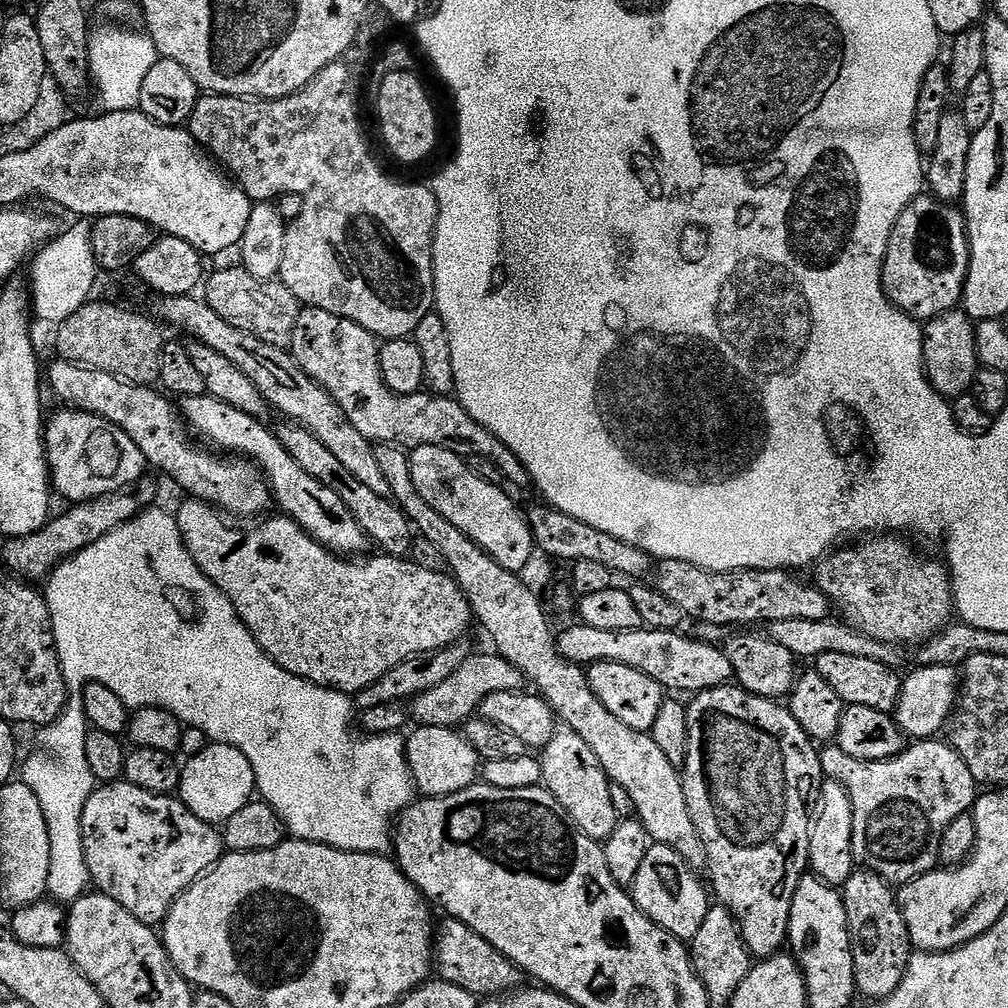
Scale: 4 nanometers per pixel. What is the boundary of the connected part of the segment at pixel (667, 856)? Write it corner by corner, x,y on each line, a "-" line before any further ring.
653,843
642,866
638,866
638,874
630,889
632,900
646,916
659,928
666,929
670,935
685,942
691,942
698,930
702,930
702,922
706,922
710,907
709,889
707,892
703,882
692,872
695,872
693,865
687,864
673,848

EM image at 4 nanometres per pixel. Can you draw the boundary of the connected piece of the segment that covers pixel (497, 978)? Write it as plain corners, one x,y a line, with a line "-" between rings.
448,918
445,921
441,928
439,925
434,936
434,968
439,979
462,986
477,998
491,998
521,987
520,969
494,946
490,946
486,938
482,938
460,920

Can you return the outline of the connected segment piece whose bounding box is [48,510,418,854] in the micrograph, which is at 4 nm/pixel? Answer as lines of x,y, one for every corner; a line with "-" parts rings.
156,510
145,511
122,525
121,528
107,532
98,542
94,542
88,548
83,548
80,553
59,565
58,572
59,575
64,575
65,585
53,586
52,596
50,595
48,600
48,615
52,626
52,641
57,644
56,653
60,656
60,668
64,671
65,681
72,686
75,684
106,686
106,690
114,690
114,694
122,698
122,702
129,710
164,708
167,712
174,713
181,724
208,736
209,741
239,748
253,766
259,795
265,804
269,804
277,812
289,837
309,840
315,844
329,844
332,848
347,852
387,853
389,851
387,848
391,849
394,844
394,818
411,808
418,796
417,784
412,777
411,766
408,764
405,737
395,732
380,735
352,732
354,700
349,693
311,684
310,681
298,675
290,674
284,667
278,666
270,659
252,631
242,622
235,606
232,605
232,599
198,566
198,562
192,556
192,551
184,542
184,533
181,532
175,515
167,516
164,512
152,511

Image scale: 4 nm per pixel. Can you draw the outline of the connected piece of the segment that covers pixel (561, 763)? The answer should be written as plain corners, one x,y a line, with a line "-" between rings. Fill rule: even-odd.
561,727
552,735
552,740
542,749
539,757
544,775
542,784
547,788
569,814
573,824
585,832
591,840
607,841
617,831
616,804
612,801
613,785
602,762
596,764
601,753
592,748
574,729
-
616,828
616,829
615,829

